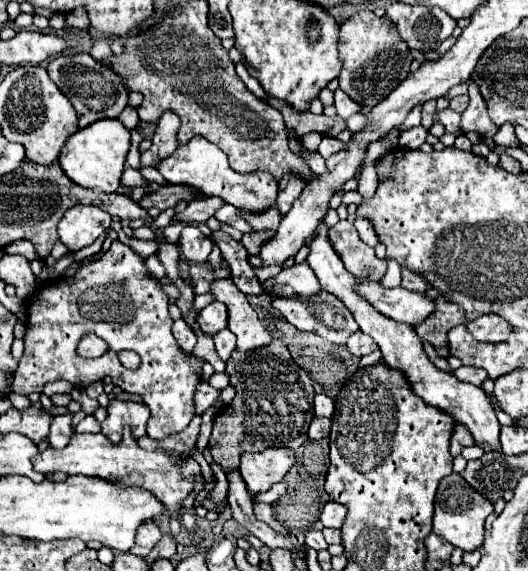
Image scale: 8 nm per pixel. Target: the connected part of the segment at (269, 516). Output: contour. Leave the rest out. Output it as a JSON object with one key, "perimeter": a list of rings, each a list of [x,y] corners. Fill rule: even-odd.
{"perimeter":[[[254,501],[254,515],[256,515],[256,519],[264,521],[266,525],[270,525],[274,531],[286,533],[286,531],[282,529],[282,525],[276,521],[276,517],[274,517],[274,513],[272,513],[272,507],[270,507],[268,503],[258,503],[258,501]]]}

